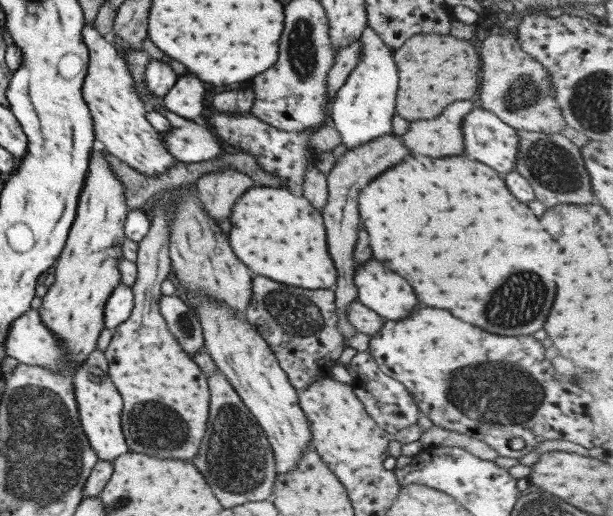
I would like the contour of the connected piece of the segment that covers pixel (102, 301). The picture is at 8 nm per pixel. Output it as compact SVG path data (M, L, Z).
M92 149L88 174L84 188L81 190L76 216L71 226L65 248L57 259L55 267L55 283L48 288L43 297L41 308L38 309L43 324L58 337L68 353L68 359L80 365L88 355L96 349L99 333L105 329L104 308L113 289L122 282L119 263L123 261L124 223L128 214L124 187L112 172L106 160L106 150Z

